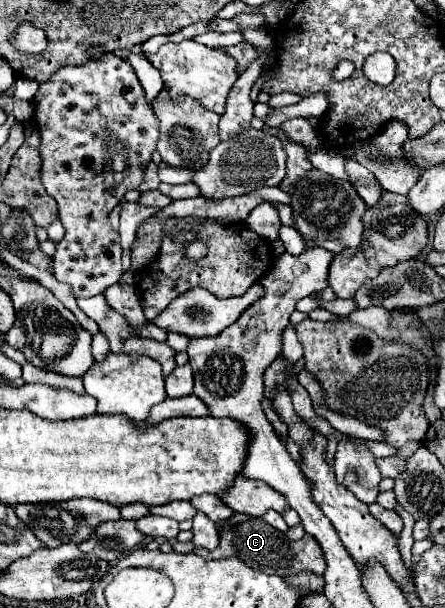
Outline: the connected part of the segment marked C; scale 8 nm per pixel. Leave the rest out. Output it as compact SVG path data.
M246 519L238 525L226 525L220 529L220 545L210 551L202 547L194 547L194 553L204 559L228 559L238 557L248 567L268 573L268 575L298 575L302 571L310 571L314 575L322 575L326 569L324 555L320 545L310 539L310 535L304 535L300 541L290 541L286 533L270 527L264 519Z

